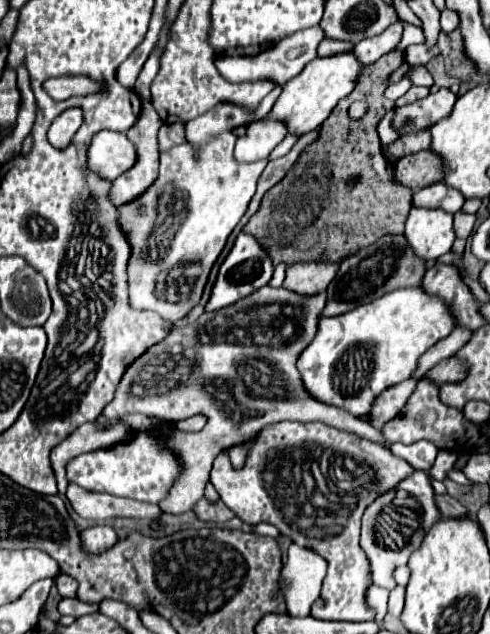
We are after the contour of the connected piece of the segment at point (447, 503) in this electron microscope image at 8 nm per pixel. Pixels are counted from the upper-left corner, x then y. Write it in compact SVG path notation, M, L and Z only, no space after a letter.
M435 494L435 504L441 512L443 518L457 518L457 516L465 516L469 514L465 506L461 506L453 496L449 494Z

